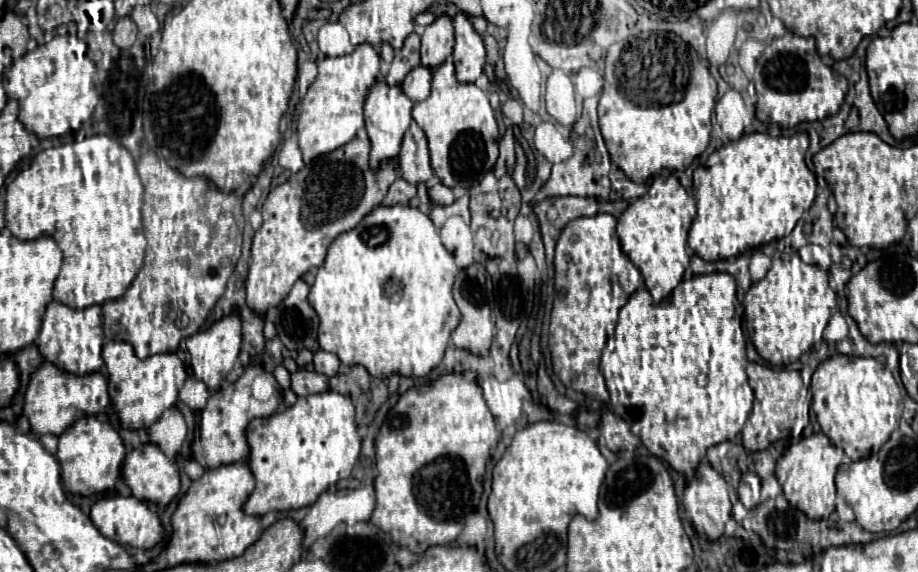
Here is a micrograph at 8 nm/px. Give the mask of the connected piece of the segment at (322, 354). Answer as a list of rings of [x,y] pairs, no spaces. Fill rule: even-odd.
[[[319,349],[319,351],[313,355],[313,365],[315,365],[315,371],[317,371],[317,373],[323,373],[323,375],[333,377],[333,375],[337,373],[341,361],[339,361],[339,357],[337,357],[335,353],[327,353],[327,351],[321,351],[321,349]]]

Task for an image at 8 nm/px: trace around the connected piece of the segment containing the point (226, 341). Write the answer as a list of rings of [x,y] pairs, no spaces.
[[[233,309],[223,319],[215,321],[207,331],[199,331],[199,333],[187,337],[185,351],[189,353],[189,365],[195,373],[195,377],[203,379],[203,383],[209,389],[219,389],[223,379],[227,377],[227,373],[233,369],[235,359],[239,357],[241,343],[243,343],[243,325],[241,325],[241,317],[239,317],[237,309]]]

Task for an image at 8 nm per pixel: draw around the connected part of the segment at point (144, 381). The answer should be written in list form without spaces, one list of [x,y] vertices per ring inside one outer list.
[[[107,341],[103,345],[103,359],[109,369],[109,393],[117,407],[119,419],[127,429],[151,427],[165,409],[177,403],[179,387],[187,379],[187,365],[177,353],[159,353],[139,359],[133,347],[125,341]]]

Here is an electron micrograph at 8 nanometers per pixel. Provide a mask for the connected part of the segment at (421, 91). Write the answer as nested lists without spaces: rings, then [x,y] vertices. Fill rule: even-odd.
[[[417,65],[405,79],[403,79],[403,91],[413,101],[423,101],[431,93],[431,81],[433,81],[433,69],[425,65]]]

